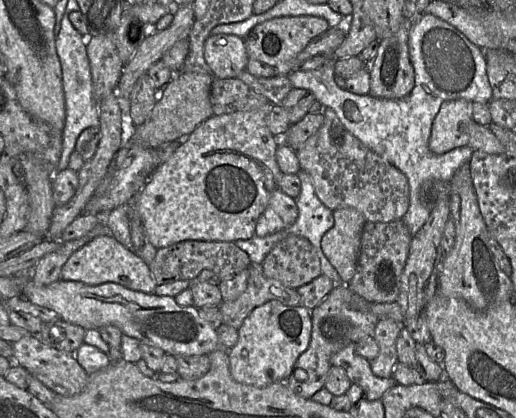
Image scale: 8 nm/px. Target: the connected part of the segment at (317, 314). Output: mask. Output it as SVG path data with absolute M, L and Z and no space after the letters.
M348 284L336 285L329 295L317 307L311 310L312 332L308 348L297 359L293 372L286 380L290 390L296 395L312 399L312 396L325 386L329 372L331 356L350 343L372 335L378 318L369 312L350 309L345 305L354 294Z

